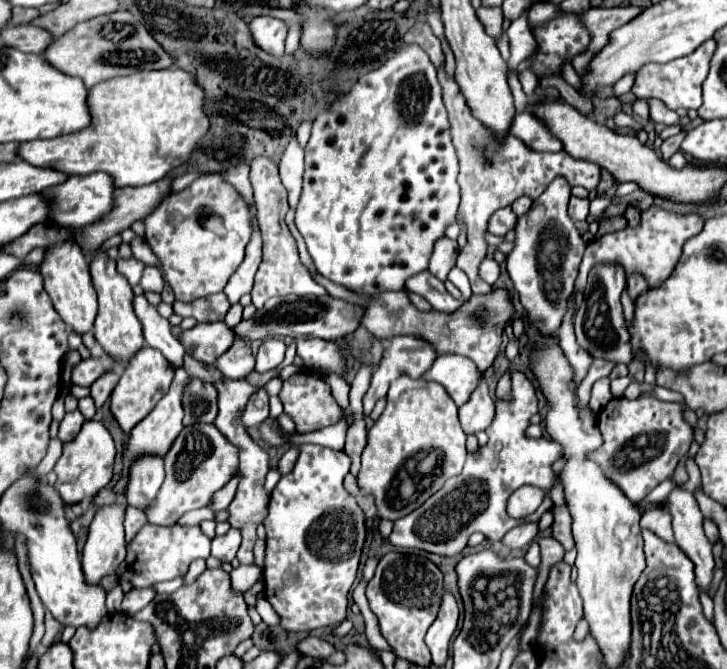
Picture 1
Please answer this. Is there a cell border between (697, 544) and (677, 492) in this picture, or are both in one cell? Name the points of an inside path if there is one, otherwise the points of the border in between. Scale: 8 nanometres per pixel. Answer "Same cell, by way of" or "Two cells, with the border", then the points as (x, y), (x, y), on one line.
Same cell, by way of (697, 542)

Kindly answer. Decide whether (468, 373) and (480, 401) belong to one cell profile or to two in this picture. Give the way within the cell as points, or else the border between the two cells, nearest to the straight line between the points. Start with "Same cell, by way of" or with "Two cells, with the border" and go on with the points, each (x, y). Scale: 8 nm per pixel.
Two cells, with the border (459, 406), (466, 404), (466, 401), (470, 400), (470, 397), (472, 396), (474, 389), (477, 389), (481, 374)

